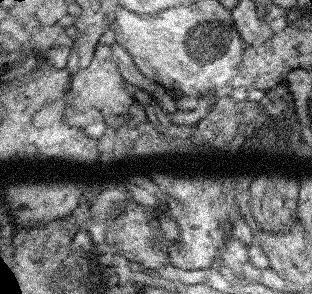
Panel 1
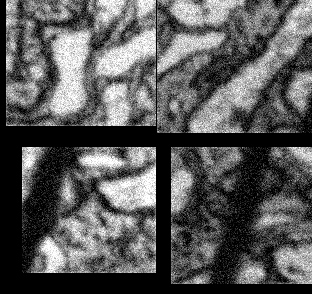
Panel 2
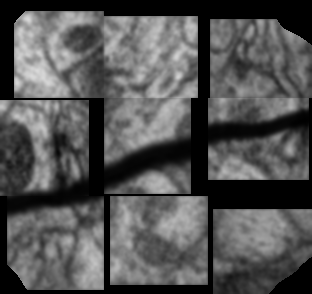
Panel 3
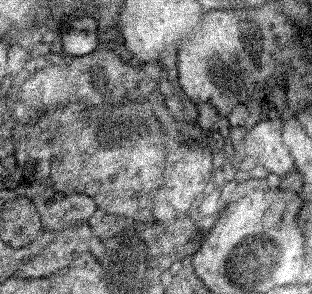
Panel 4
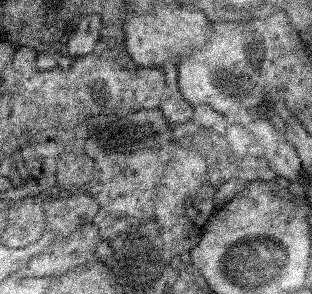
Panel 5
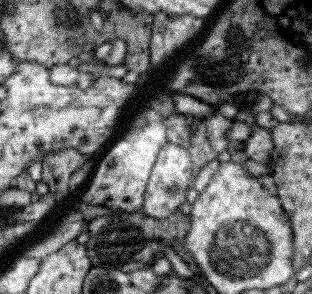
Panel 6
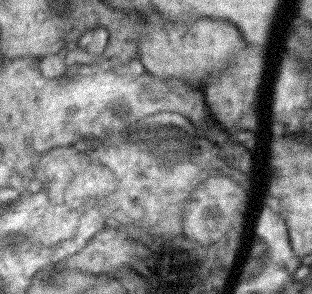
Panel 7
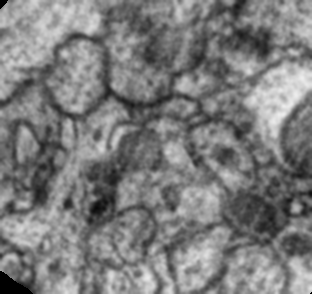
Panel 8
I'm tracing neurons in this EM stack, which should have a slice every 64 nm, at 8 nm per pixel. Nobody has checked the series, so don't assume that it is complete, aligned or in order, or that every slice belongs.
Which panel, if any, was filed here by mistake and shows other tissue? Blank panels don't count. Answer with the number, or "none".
2

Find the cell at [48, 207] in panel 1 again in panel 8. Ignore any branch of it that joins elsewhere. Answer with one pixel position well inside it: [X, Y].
[78, 80]

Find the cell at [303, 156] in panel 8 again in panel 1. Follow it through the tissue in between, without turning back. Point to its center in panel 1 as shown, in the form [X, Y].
[199, 48]

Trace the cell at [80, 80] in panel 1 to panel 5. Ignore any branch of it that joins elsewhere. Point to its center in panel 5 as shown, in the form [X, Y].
[282, 155]

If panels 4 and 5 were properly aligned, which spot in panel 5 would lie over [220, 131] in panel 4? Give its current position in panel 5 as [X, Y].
[215, 126]

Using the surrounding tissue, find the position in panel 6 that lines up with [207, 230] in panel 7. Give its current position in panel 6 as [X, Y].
[168, 210]

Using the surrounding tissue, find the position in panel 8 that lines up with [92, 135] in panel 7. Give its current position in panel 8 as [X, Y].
[95, 203]

